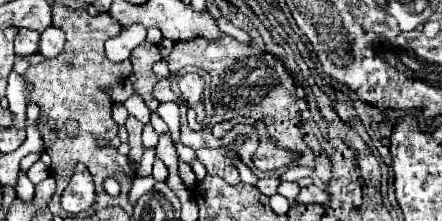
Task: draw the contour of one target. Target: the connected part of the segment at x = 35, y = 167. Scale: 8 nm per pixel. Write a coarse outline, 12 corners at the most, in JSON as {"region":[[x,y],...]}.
{"region":[[40,160],[28,170],[32,184],[50,176],[50,170]]}

